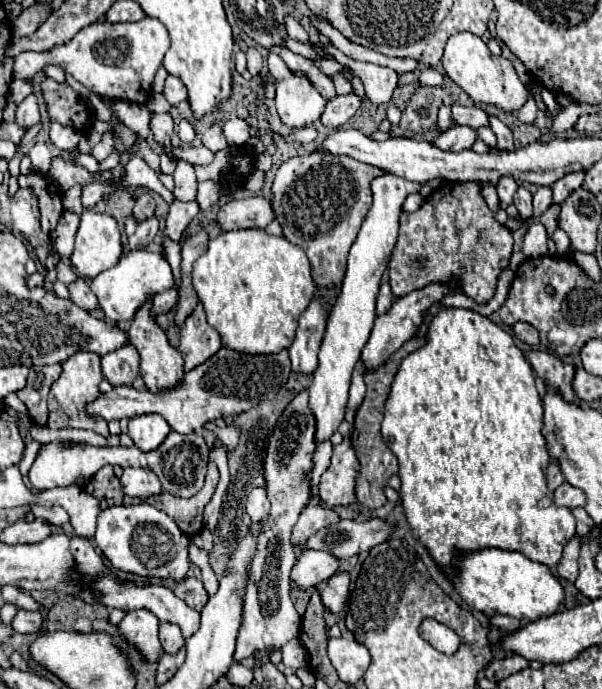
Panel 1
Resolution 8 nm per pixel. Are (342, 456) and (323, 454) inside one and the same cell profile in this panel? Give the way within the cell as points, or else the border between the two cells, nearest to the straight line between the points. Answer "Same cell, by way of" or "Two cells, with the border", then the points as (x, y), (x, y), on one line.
Two cells, with the border (319, 502), (318, 485), (320, 482), (320, 477), (323, 475), (323, 472), (325, 472), (325, 470), (327, 470), (327, 468), (329, 467), (333, 445)

